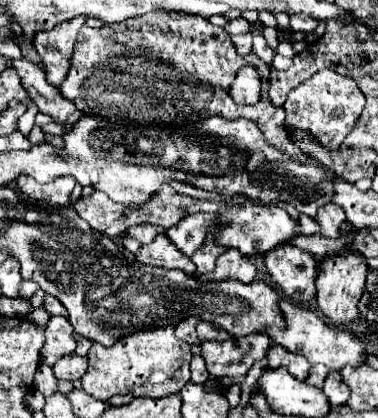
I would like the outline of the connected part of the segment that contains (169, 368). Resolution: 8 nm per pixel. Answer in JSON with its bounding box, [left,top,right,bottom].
[81,327,193,401]

